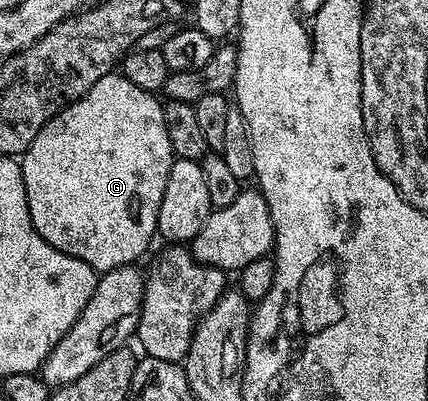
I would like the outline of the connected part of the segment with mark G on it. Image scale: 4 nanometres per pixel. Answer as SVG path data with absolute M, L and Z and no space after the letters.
M121 74L101 78L81 99L76 100L74 104L68 104L63 111L58 112L39 131L37 138L33 138L33 142L23 153L21 167L25 182L25 198L29 206L29 218L37 230L37 234L41 234L41 238L45 238L45 242L49 242L49 246L61 250L66 256L72 256L85 262L89 267L95 269L96 273L102 274L126 264L135 264L146 254L151 239L156 239L161 198L165 198L165 182L169 182L169 170L176 158L173 146L169 142L169 130L165 126L165 114L160 97L156 93L141 90L141 86L133 86L133 82L129 82L129 78L125 78Z

